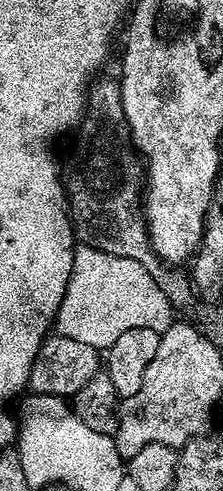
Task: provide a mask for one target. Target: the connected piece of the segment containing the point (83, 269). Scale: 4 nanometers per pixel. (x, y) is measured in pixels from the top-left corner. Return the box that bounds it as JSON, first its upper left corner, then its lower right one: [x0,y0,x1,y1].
[54,244,174,348]

